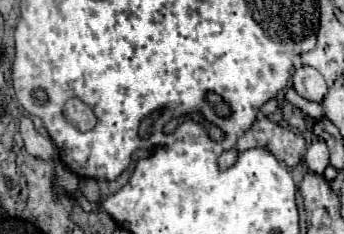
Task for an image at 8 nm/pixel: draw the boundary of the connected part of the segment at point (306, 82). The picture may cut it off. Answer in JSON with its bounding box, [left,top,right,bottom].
[293,66,327,104]

